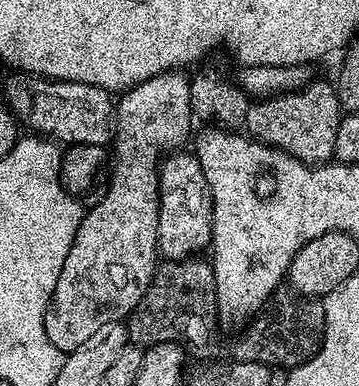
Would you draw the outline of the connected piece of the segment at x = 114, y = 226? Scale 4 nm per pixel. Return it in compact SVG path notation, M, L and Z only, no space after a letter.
M170 71L168 73L160 73L146 81L140 81L134 85L132 89L126 89L120 94L119 100L115 105L115 136L111 142L111 180L107 195L103 195L103 199L97 205L92 206L82 216L81 226L75 235L75 243L71 243L71 251L67 251L67 259L63 259L63 267L59 271L59 283L55 283L55 291L53 298L49 300L49 309L45 313L45 330L47 331L47 339L51 339L51 343L56 349L60 349L62 354L68 355L73 350L79 348L82 339L100 333L105 325L112 321L124 322L130 316L139 303L139 299L143 299L143 295L147 291L147 287L153 282L153 274L157 272L159 262L159 254L157 248L157 228L159 227L159 199L157 193L157 174L159 166L163 158L182 148L181 145L189 137L189 128L193 125L193 109L194 102L191 99L191 82L184 77L184 72Z

